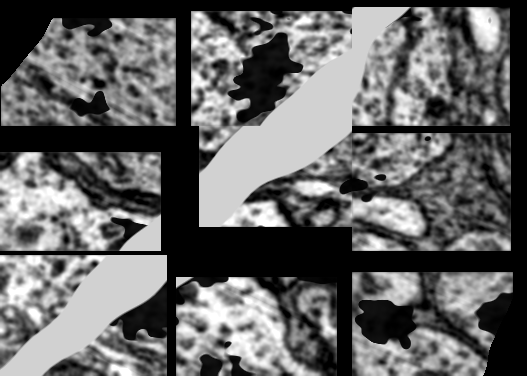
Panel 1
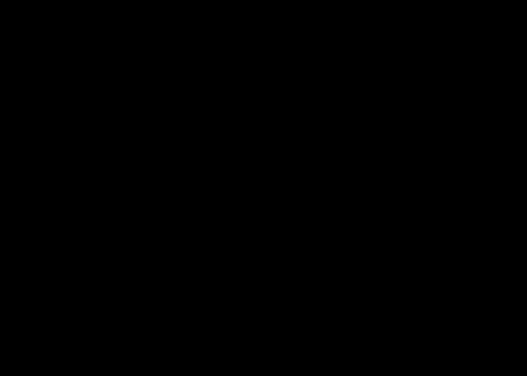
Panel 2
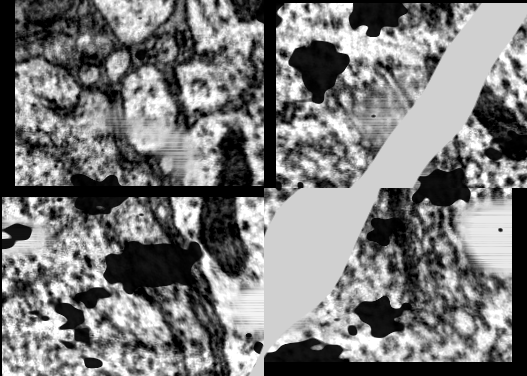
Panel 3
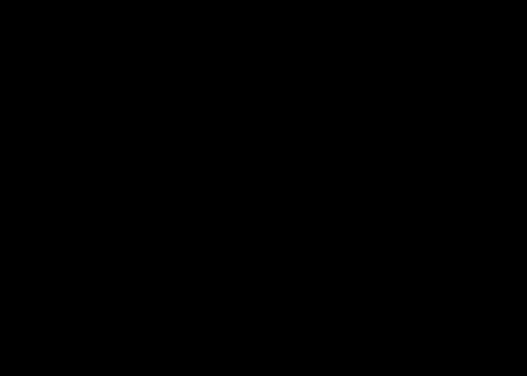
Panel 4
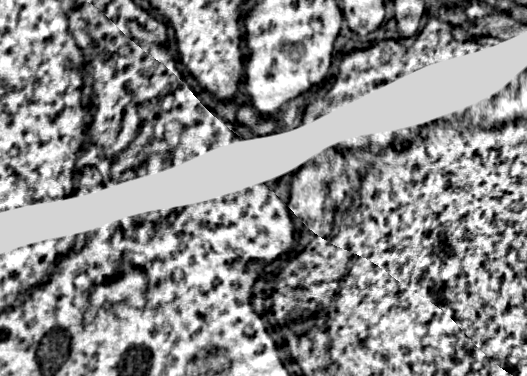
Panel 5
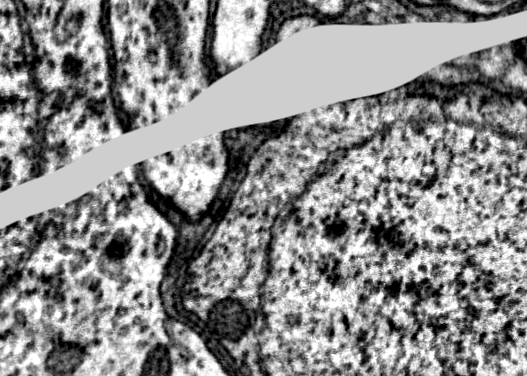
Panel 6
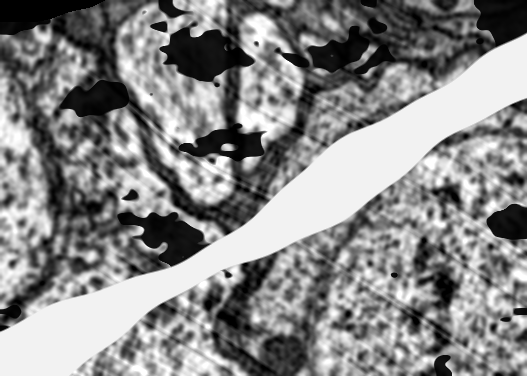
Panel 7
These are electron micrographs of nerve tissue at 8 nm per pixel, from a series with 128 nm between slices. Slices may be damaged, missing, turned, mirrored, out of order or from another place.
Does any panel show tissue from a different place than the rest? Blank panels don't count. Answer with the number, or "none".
none

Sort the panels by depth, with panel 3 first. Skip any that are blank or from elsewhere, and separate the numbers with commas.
3, 1, 5, 7, 6

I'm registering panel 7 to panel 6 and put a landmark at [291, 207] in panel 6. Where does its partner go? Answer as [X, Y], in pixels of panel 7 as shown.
[342, 248]

